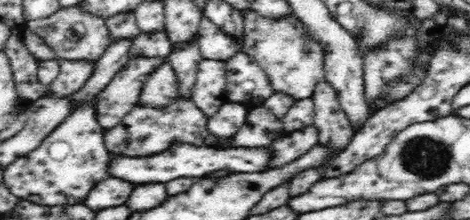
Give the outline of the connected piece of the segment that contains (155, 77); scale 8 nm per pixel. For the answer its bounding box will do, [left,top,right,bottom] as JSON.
[139,62,179,109]

